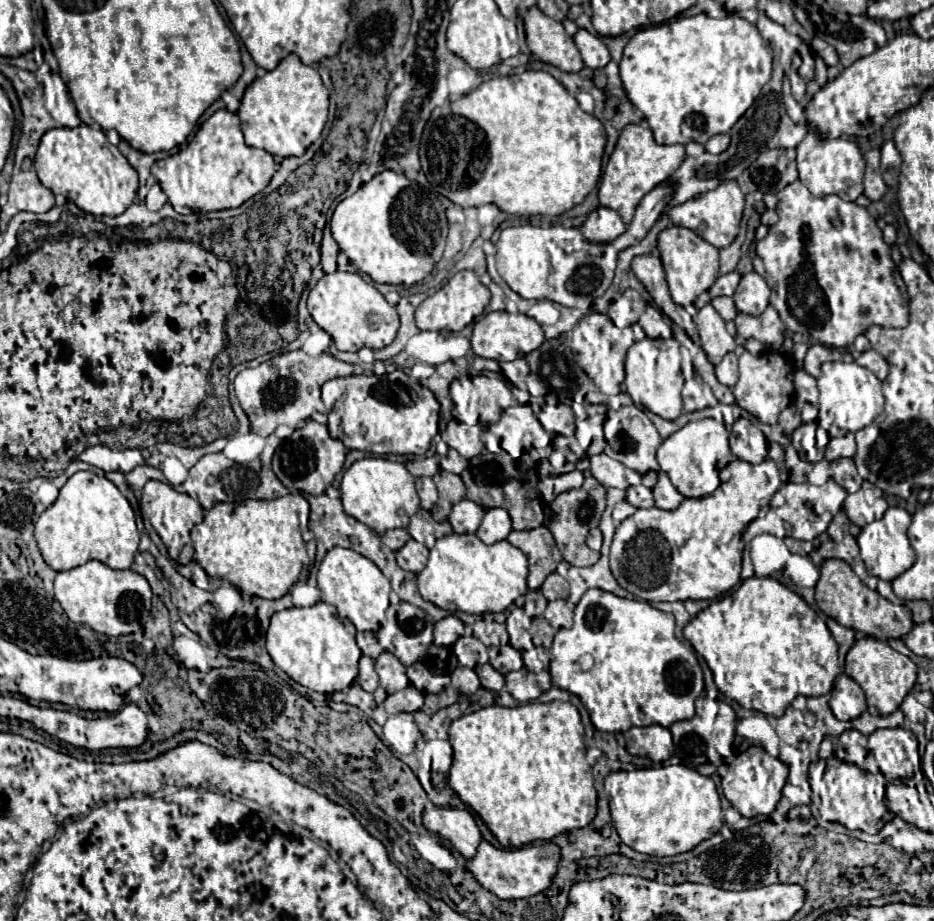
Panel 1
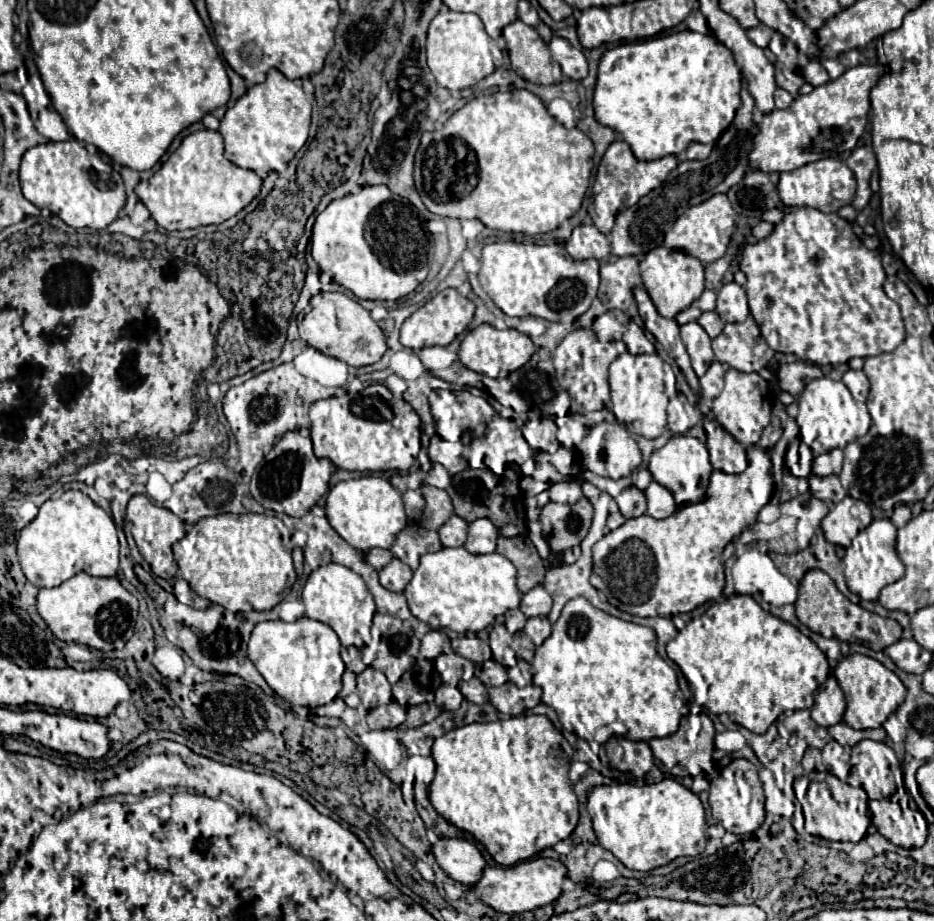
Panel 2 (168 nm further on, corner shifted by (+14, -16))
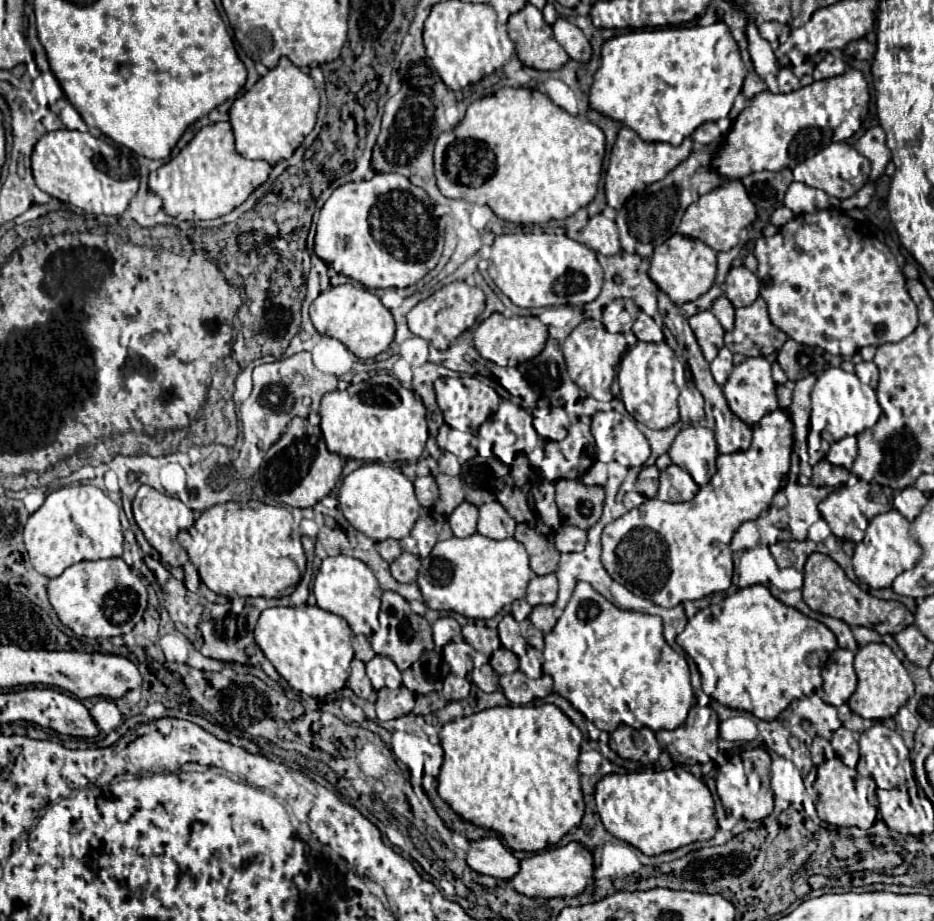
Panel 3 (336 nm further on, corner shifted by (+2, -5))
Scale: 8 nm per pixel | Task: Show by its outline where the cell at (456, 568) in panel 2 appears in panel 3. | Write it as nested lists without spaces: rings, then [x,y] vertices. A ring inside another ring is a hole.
[[[479,533],[459,539],[451,537],[439,541],[431,555],[421,561],[417,585],[425,603],[437,611],[453,611],[471,619],[491,619],[503,605],[525,597],[525,589],[533,571],[525,547],[509,539],[489,539]]]

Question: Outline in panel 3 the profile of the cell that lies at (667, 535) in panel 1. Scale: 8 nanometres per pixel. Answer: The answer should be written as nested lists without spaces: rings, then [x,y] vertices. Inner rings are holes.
[[[775,409],[767,413],[757,425],[753,425],[753,441],[747,451],[719,455],[717,473],[699,493],[687,503],[665,503],[657,497],[647,499],[637,509],[627,511],[623,517],[615,519],[603,529],[603,551],[601,561],[605,571],[623,587],[627,587],[637,597],[649,599],[659,607],[675,607],[683,601],[703,599],[711,593],[725,591],[731,585],[733,577],[733,559],[729,541],[743,521],[757,519],[763,511],[769,509],[773,495],[781,489],[783,477],[789,473],[789,457],[793,445],[793,423],[787,409]]]

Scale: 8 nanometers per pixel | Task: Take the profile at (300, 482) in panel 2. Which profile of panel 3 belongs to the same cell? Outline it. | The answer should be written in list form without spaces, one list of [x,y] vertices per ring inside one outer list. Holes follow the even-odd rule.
[[[295,417],[287,431],[281,435],[277,443],[271,445],[271,449],[265,453],[261,463],[261,483],[265,489],[265,495],[273,499],[279,505],[289,507],[313,507],[323,497],[329,495],[329,491],[339,481],[341,469],[345,465],[345,459],[337,453],[329,453],[325,439],[317,429],[313,429],[307,419]]]

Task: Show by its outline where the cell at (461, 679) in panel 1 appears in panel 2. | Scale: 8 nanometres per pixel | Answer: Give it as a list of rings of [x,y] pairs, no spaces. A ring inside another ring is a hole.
[[[443,684],[435,690],[435,702],[441,710],[457,710],[463,702],[463,694],[459,692],[459,688]]]

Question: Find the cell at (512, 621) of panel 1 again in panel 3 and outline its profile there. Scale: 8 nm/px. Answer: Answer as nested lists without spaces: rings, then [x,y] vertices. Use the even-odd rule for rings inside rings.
[[[510,614],[505,615],[501,621],[499,621],[499,639],[505,649],[513,651],[517,657],[522,657],[526,654],[526,648],[528,642],[519,633],[519,623],[511,617]]]

